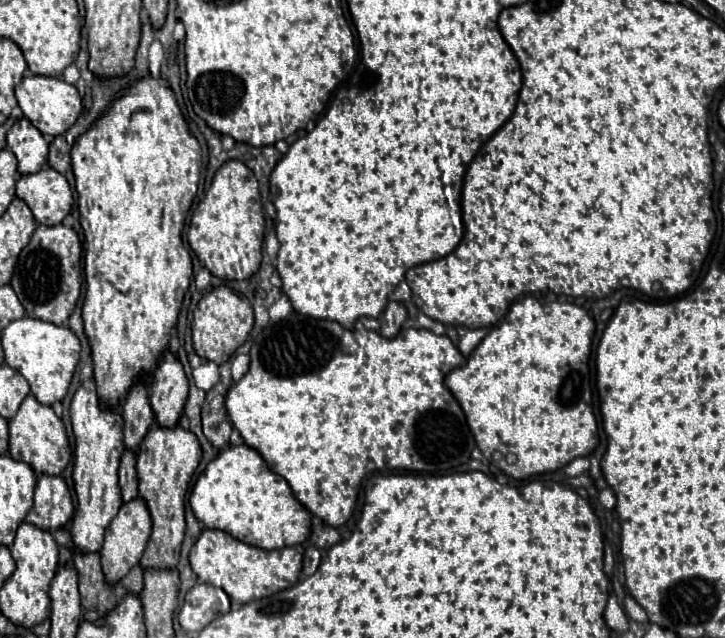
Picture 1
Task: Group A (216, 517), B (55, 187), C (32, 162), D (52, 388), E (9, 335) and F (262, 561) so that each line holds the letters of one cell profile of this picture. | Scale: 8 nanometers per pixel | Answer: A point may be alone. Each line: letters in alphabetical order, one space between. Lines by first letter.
A
B
C
D E
F

